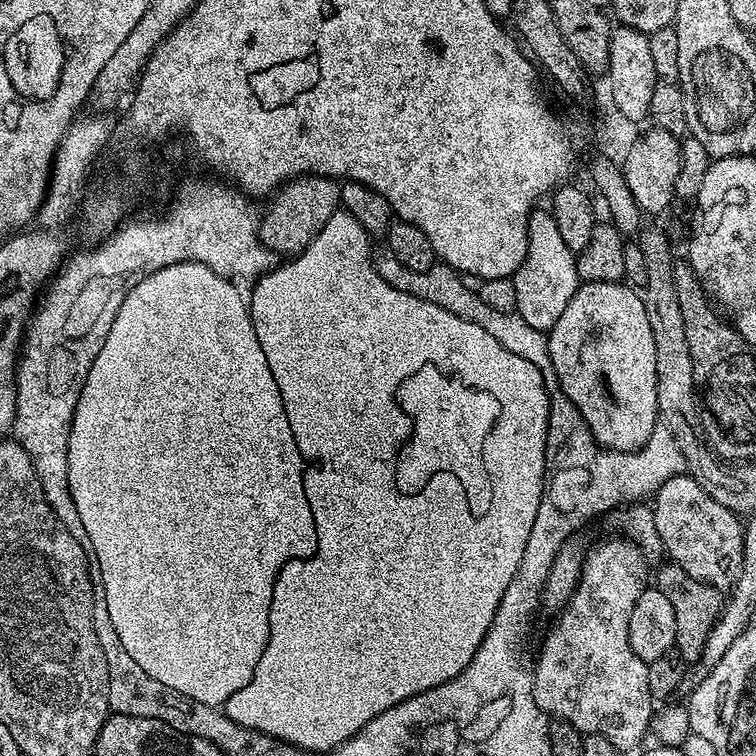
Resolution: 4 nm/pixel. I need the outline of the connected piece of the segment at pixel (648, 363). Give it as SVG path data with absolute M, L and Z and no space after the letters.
M624 282L585 284L570 298L562 318L547 333L551 375L556 376L559 391L570 398L590 434L601 448L610 452L635 452L643 448L652 431L658 427L658 378L654 370L654 333L646 318L644 297Z

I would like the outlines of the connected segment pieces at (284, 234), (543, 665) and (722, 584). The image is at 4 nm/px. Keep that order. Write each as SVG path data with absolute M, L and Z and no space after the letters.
M301 176L289 180L271 200L268 213L265 211L260 218L260 240L280 258L291 258L310 246L312 239L341 207L340 184L331 176Z
M631 539L604 540L587 549L584 568L574 594L559 609L556 625L548 632L540 657L534 660L534 702L549 718L568 720L582 734L602 734L621 750L636 748L649 735L654 715L650 686L646 686L647 663L630 650L630 614L634 602L649 587L649 561Z
M687 474L675 476L664 483L656 492L651 509L654 526L666 556L668 552L667 559L682 566L682 570L686 570L690 578L698 578L698 582L706 582L721 590L731 589L742 570L744 557L744 524L741 517L722 506L722 502L715 500L694 477Z

